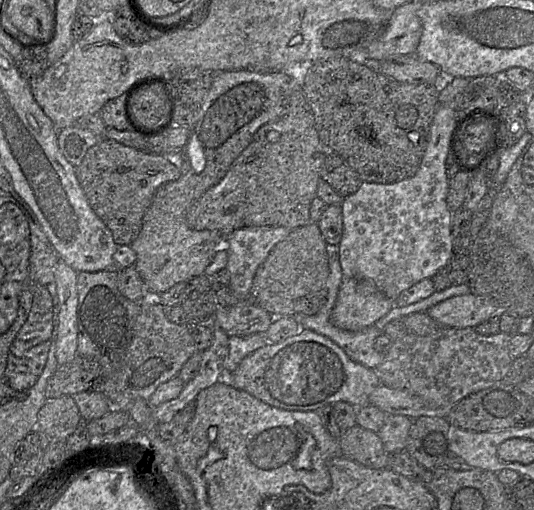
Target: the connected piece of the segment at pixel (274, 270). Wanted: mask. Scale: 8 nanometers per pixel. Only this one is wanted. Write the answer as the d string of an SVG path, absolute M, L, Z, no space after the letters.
M317 223L293 229L258 267L250 300L273 317L314 315L327 300L328 254Z

